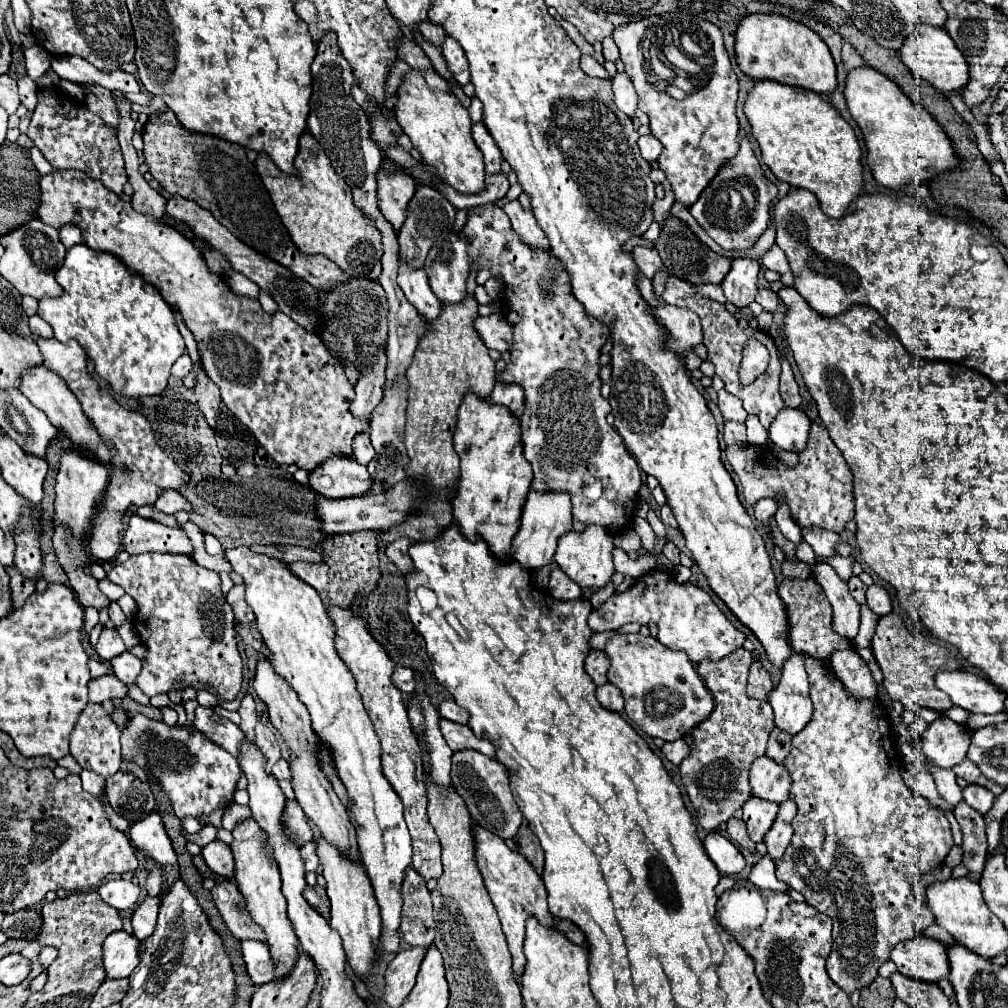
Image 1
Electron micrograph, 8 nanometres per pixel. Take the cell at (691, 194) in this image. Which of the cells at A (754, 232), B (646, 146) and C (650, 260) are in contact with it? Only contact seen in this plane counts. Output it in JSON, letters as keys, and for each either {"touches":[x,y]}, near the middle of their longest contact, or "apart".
{"A":{"touches":[718,171]},"B":{"touches":[661,145]},"C":"apart"}

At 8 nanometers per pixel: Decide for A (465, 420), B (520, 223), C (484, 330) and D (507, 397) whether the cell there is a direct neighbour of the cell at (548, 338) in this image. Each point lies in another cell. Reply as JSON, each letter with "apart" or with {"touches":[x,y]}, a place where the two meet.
{"A":{"touches":[523,454]},"B":{"touches":[519,234]},"C":{"touches":[510,329]},"D":{"touches":[522,392]}}

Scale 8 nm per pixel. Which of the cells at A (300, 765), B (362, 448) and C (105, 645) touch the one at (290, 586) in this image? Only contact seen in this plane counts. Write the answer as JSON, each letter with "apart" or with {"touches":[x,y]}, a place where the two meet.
{"A":{"touches":[298,700]},"B":"apart","C":"apart"}

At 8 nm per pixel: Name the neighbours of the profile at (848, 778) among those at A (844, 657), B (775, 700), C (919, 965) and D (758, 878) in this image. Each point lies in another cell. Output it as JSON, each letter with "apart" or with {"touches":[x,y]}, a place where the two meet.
{"A":{"touches":[844,687]},"B":{"touches":[809,697]},"C":{"touches":[902,941]},"D":{"touches":[777,876]}}

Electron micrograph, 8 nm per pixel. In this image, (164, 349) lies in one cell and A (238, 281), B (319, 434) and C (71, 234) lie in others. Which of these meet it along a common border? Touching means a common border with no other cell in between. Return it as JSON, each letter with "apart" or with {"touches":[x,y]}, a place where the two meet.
{"A":"apart","B":{"touches":[131,271]},"C":{"touches":[74,245]}}

